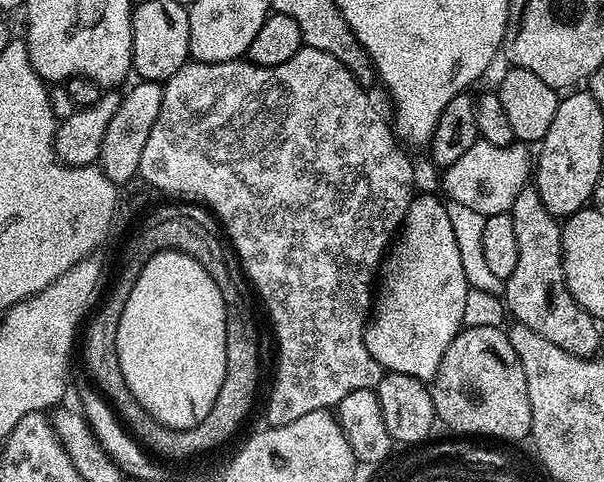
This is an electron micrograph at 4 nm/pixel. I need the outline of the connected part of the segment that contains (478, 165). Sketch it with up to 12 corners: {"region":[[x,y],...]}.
{"region":[[525,146],[462,154],[449,202],[504,215],[532,179]]}

